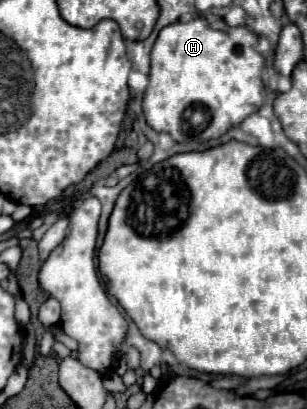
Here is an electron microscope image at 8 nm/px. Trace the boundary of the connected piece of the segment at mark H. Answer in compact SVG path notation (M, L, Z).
M193 18L193 20L183 20L165 26L159 32L159 38L153 46L151 52L151 72L149 72L149 86L143 96L143 112L147 118L147 124L155 132L165 132L173 140L181 140L181 130L183 130L183 110L191 104L203 104L211 110L211 122L209 126L203 128L207 130L207 140L217 140L221 138L231 126L241 124L249 114L257 112L263 106L263 56L255 50L257 44L257 34L251 32L245 26L229 26L225 20L215 20L209 22L207 18Z

